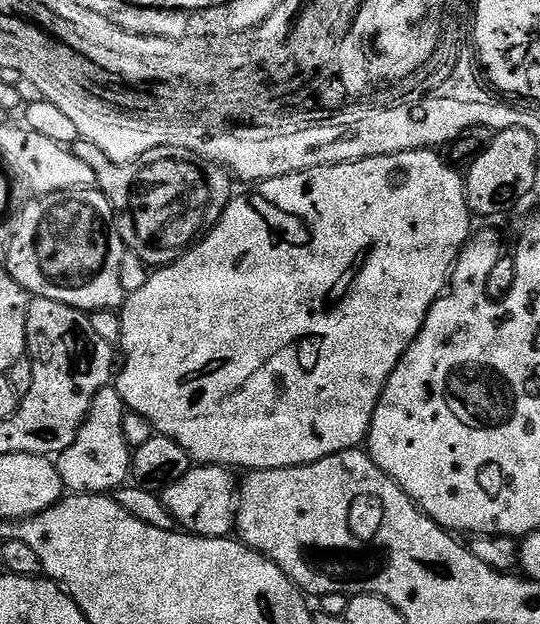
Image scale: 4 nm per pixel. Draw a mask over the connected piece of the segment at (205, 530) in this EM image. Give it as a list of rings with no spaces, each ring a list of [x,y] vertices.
[[[194,465],[177,482],[164,487],[163,503],[168,517],[178,522],[182,531],[195,534],[198,538],[228,538],[234,533],[239,505],[239,478],[228,466]]]

